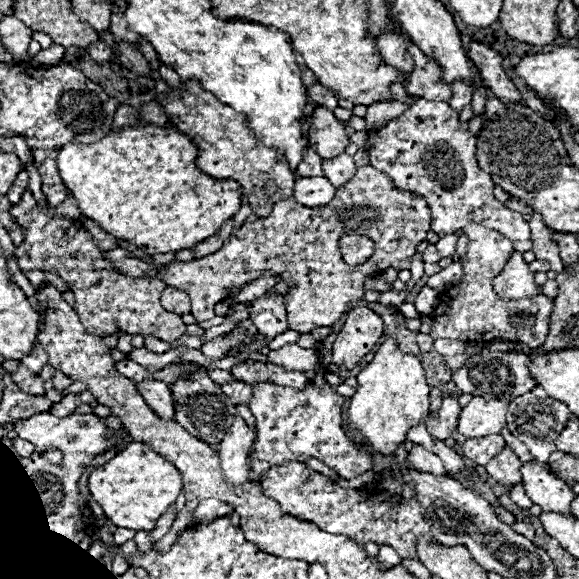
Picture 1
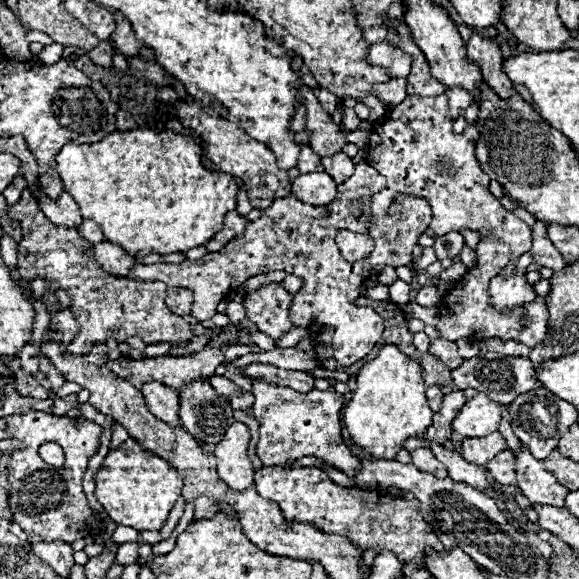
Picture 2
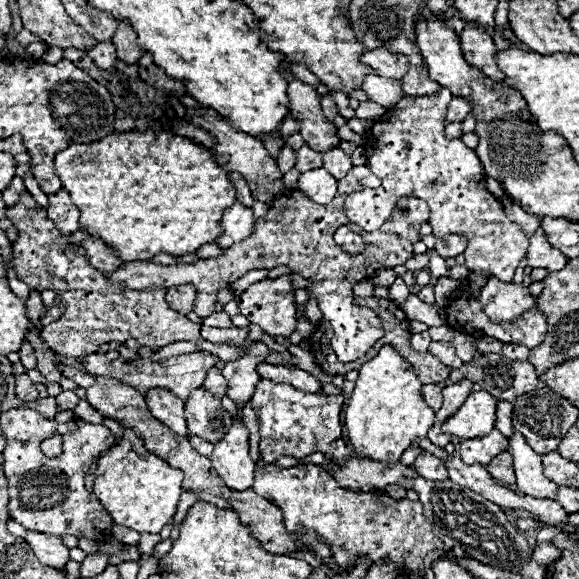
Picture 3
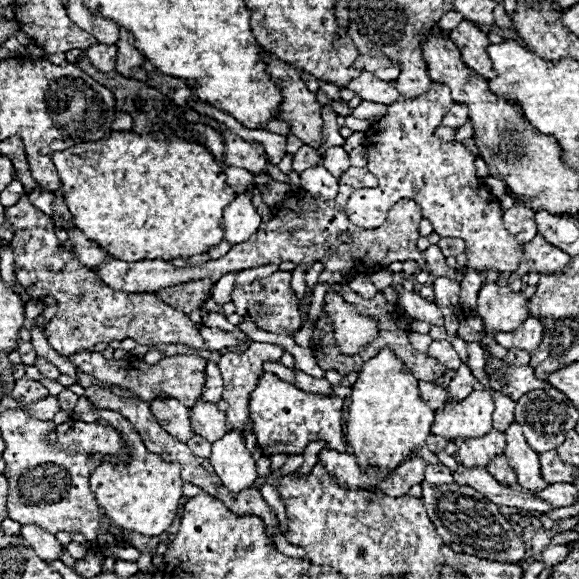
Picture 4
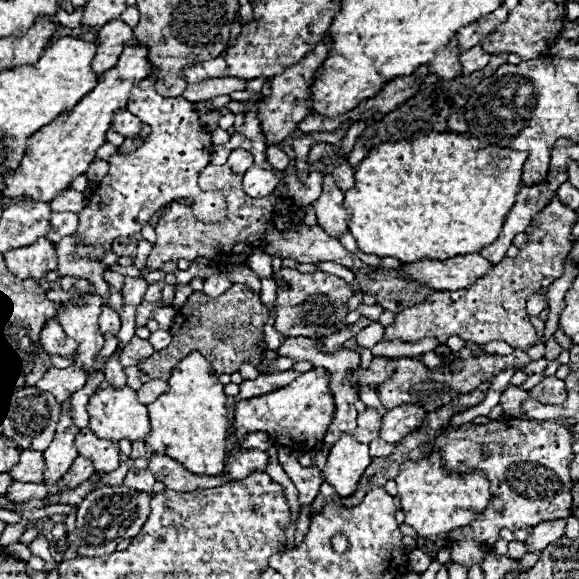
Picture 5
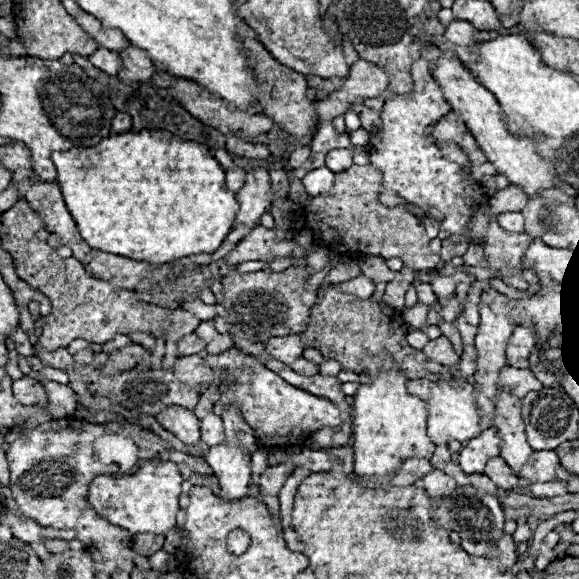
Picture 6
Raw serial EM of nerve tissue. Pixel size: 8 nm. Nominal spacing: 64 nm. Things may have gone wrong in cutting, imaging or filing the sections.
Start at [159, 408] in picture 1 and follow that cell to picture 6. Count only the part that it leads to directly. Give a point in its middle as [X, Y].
[182, 423]

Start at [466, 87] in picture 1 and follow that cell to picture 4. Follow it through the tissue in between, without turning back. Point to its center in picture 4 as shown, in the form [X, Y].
[458, 117]

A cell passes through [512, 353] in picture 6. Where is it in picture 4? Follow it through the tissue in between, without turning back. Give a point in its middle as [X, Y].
[527, 338]

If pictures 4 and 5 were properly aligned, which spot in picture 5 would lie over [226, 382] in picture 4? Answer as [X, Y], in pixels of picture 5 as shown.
[352, 382]

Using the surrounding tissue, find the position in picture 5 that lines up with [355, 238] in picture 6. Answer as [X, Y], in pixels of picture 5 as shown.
[223, 238]

